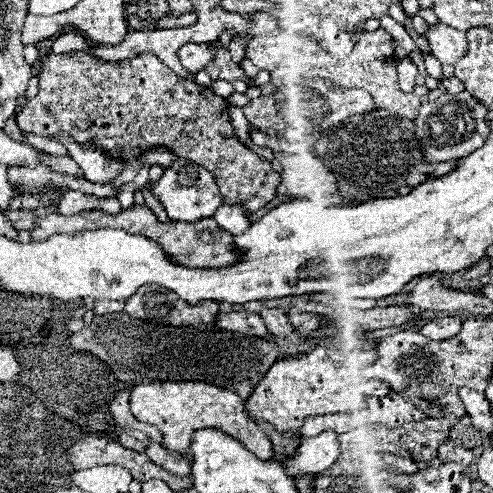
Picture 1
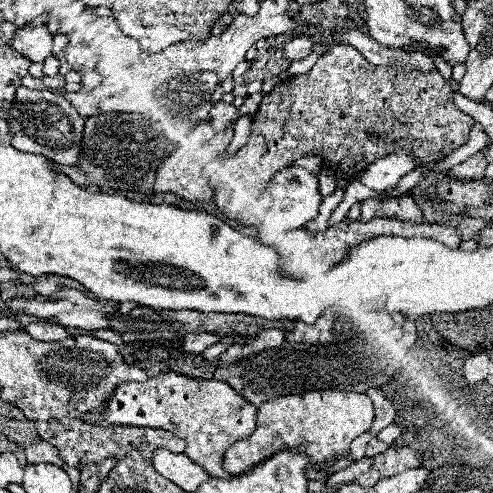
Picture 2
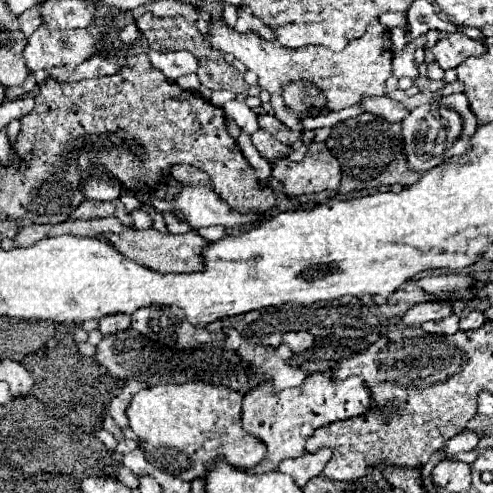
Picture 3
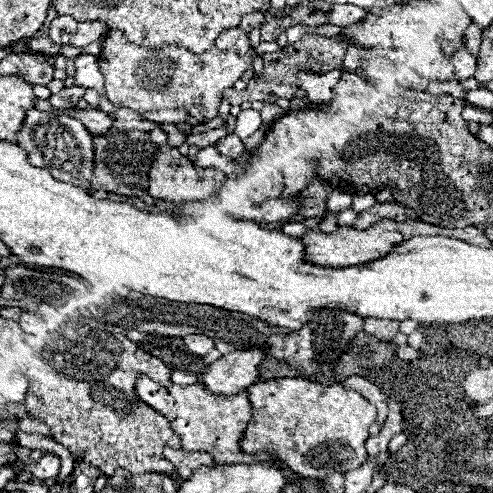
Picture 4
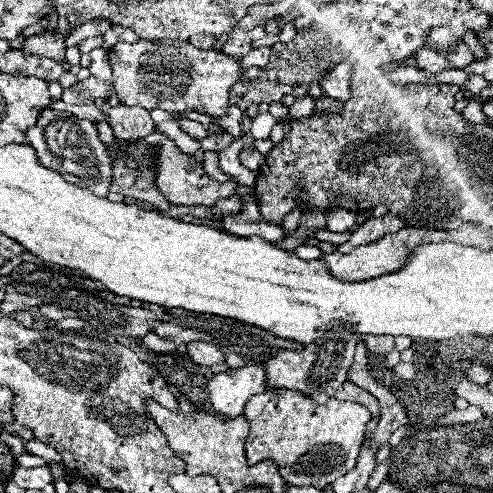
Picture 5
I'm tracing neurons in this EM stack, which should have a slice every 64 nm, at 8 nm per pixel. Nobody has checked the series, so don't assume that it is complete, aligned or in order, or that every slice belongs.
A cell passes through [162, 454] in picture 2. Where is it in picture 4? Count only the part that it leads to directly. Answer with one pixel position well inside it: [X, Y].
[185, 463]

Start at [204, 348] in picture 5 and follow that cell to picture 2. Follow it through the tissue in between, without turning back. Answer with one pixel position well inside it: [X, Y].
[195, 343]

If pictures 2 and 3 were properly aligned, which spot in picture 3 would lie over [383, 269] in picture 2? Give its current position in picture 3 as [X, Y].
[105, 267]

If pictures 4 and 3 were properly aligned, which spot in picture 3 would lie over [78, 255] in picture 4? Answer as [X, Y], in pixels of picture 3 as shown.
[415, 254]

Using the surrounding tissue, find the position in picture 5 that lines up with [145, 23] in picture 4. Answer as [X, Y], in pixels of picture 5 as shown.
[154, 21]

